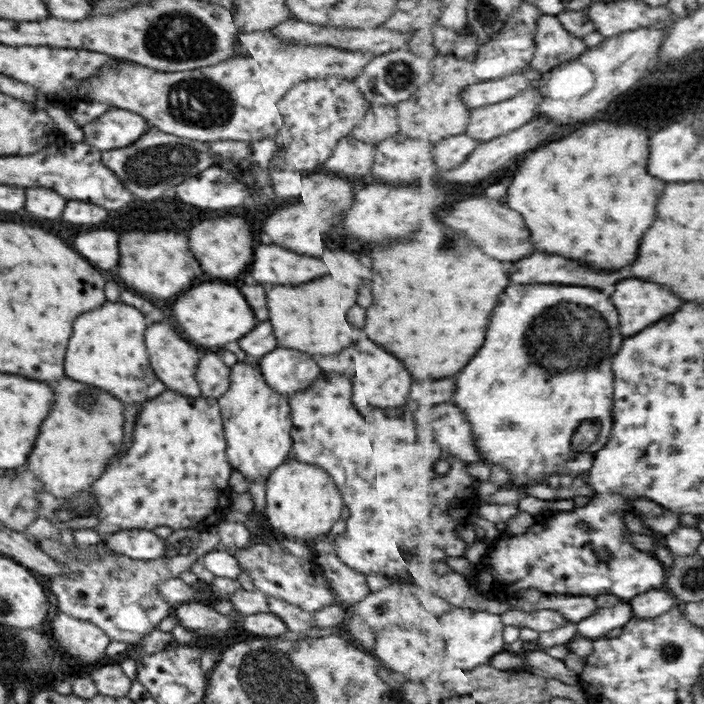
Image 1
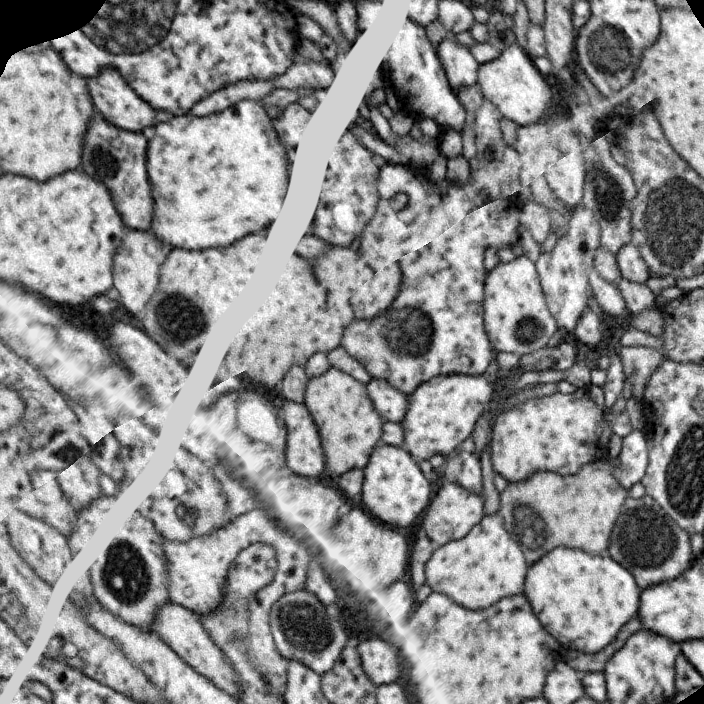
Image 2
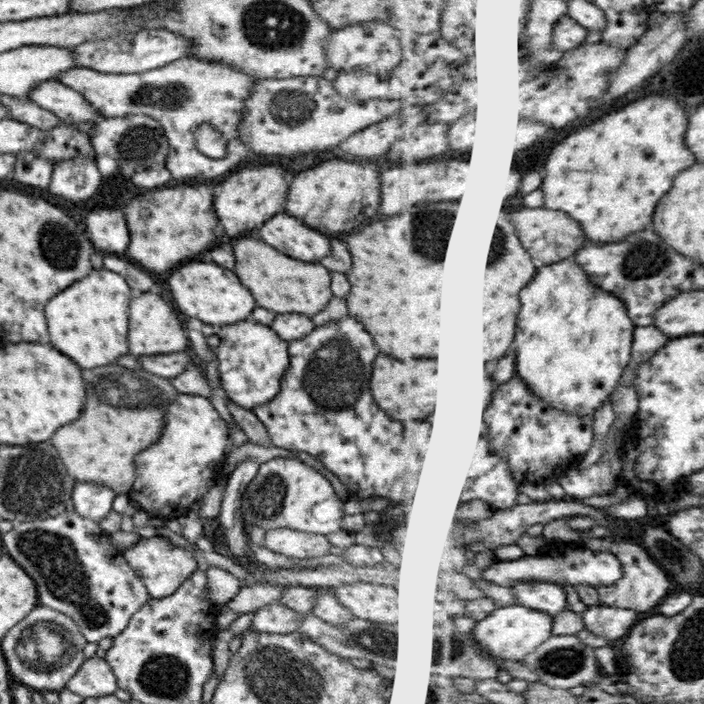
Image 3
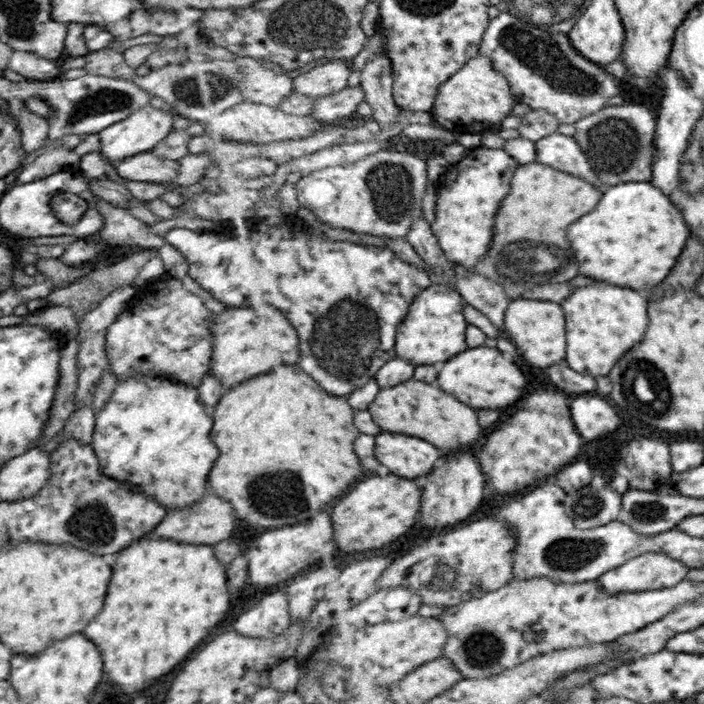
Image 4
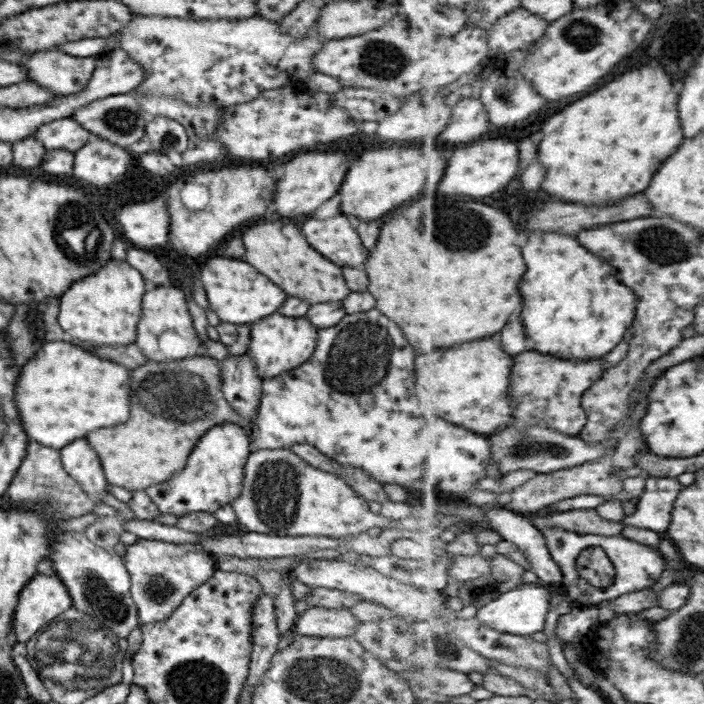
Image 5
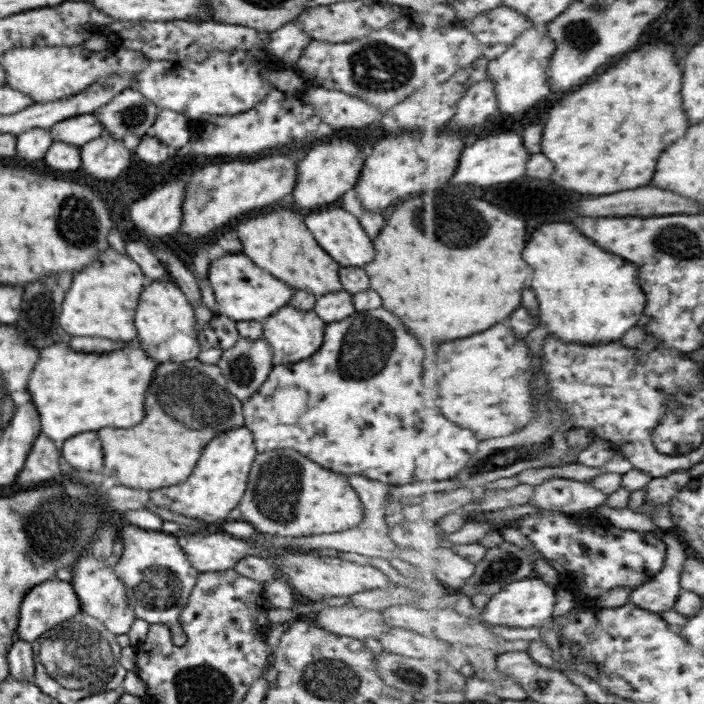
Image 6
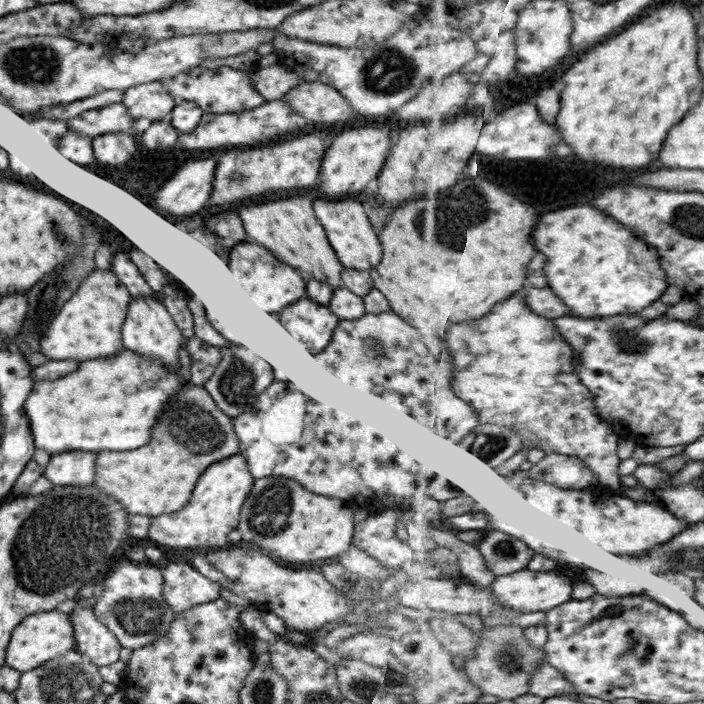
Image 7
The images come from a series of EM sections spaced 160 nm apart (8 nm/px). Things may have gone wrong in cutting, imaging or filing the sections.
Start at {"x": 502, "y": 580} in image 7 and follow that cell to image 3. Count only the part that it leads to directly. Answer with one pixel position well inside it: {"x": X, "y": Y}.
{"x": 511, "y": 632}

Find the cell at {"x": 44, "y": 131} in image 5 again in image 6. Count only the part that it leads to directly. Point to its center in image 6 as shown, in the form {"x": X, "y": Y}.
{"x": 78, "y": 131}

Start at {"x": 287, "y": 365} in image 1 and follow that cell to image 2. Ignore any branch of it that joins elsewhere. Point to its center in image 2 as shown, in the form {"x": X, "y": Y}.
{"x": 391, "y": 404}

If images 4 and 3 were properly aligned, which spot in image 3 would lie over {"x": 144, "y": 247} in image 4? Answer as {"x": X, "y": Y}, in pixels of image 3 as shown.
{"x": 544, "y": 509}

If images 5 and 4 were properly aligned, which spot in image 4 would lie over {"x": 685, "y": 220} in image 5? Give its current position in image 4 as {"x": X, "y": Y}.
{"x": 63, "y": 564}

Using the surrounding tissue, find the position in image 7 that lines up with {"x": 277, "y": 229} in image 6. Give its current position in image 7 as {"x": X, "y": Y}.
{"x": 285, "y": 225}

